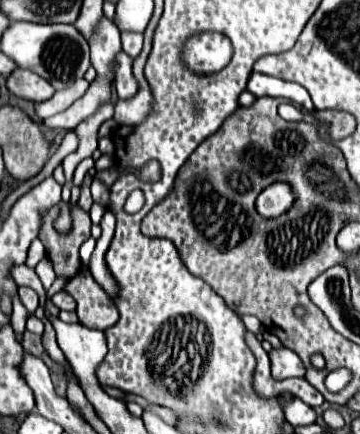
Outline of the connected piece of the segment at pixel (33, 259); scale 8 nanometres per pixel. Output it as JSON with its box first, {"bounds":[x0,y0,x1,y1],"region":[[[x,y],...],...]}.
{"bounds":[25,240,45,268],"region":[[[33,240],[33,246],[29,248],[29,258],[25,260],[25,264],[29,268],[35,268],[41,258],[45,258],[45,248],[43,248],[43,244],[39,240]]]}

